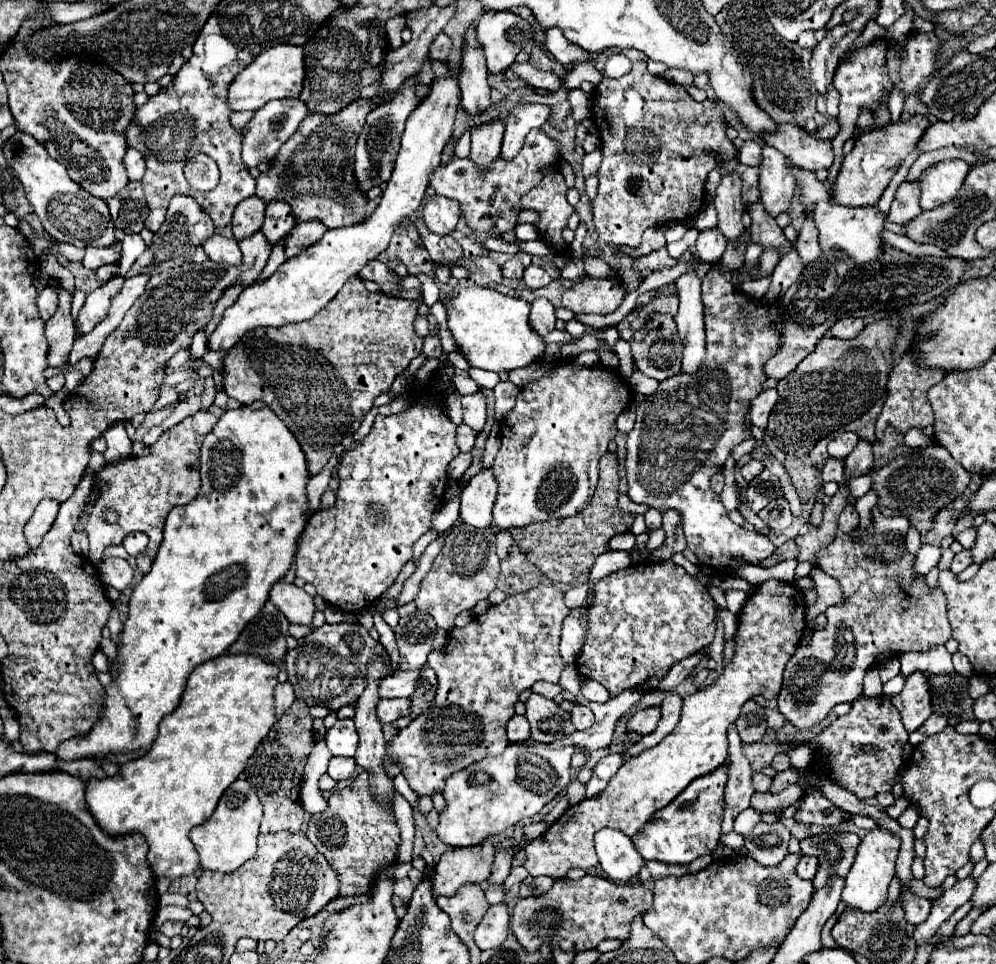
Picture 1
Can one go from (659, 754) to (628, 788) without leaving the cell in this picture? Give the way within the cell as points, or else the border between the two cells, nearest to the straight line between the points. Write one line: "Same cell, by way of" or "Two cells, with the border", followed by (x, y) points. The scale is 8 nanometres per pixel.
Same cell, by way of (656, 780)

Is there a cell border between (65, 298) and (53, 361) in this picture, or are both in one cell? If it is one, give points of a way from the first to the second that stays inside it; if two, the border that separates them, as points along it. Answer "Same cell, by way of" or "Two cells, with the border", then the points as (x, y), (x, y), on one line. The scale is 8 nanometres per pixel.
Same cell, by way of (58, 329)

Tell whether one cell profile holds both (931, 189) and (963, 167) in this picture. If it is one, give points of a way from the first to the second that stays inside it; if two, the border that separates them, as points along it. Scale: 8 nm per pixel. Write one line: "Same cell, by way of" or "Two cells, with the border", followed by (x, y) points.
Same cell, by way of (944, 171)

